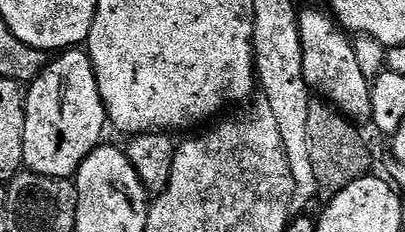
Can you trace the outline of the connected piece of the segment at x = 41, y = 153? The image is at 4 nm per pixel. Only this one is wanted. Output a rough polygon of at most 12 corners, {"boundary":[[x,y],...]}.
{"boundary":[[86,52],[26,90],[23,163],[71,179],[109,122]]}

